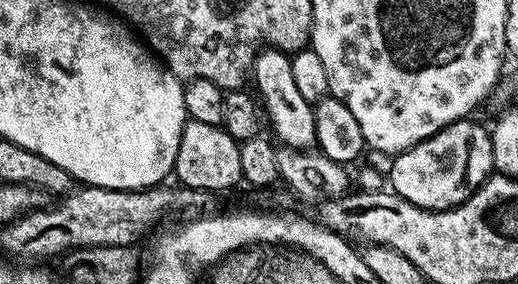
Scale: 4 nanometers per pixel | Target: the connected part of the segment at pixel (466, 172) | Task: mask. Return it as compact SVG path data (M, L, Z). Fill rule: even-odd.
M472 120L456 121L404 153L395 154L391 192L423 209L452 209L470 199L472 192L494 173L491 132Z

